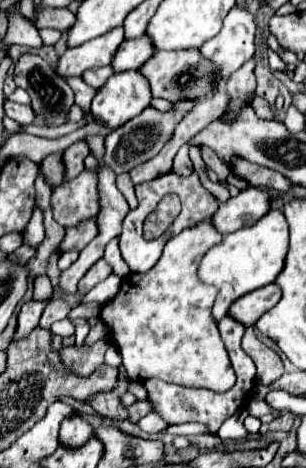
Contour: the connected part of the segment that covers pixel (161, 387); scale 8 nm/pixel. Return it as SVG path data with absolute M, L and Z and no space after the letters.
M225 316L221 322L219 322L219 332L221 332L221 338L225 342L225 348L229 352L229 358L231 358L231 364L233 364L233 370L237 374L237 382L231 390L227 392L213 392L213 390L203 390L203 388L189 388L189 386L177 386L177 384L167 384L163 380L157 380L157 378L149 378L149 380L143 380L143 386L147 390L147 400L151 402L153 406L153 412L159 414L163 420L167 420L169 424L183 424L183 422L201 422L209 428L207 434L217 434L217 430L221 428L221 424L233 416L235 412L243 410L247 406L247 400L249 396L253 394L253 388L255 388L255 364L253 360L243 352L241 348L241 338L245 334L245 326L241 326L237 320Z

